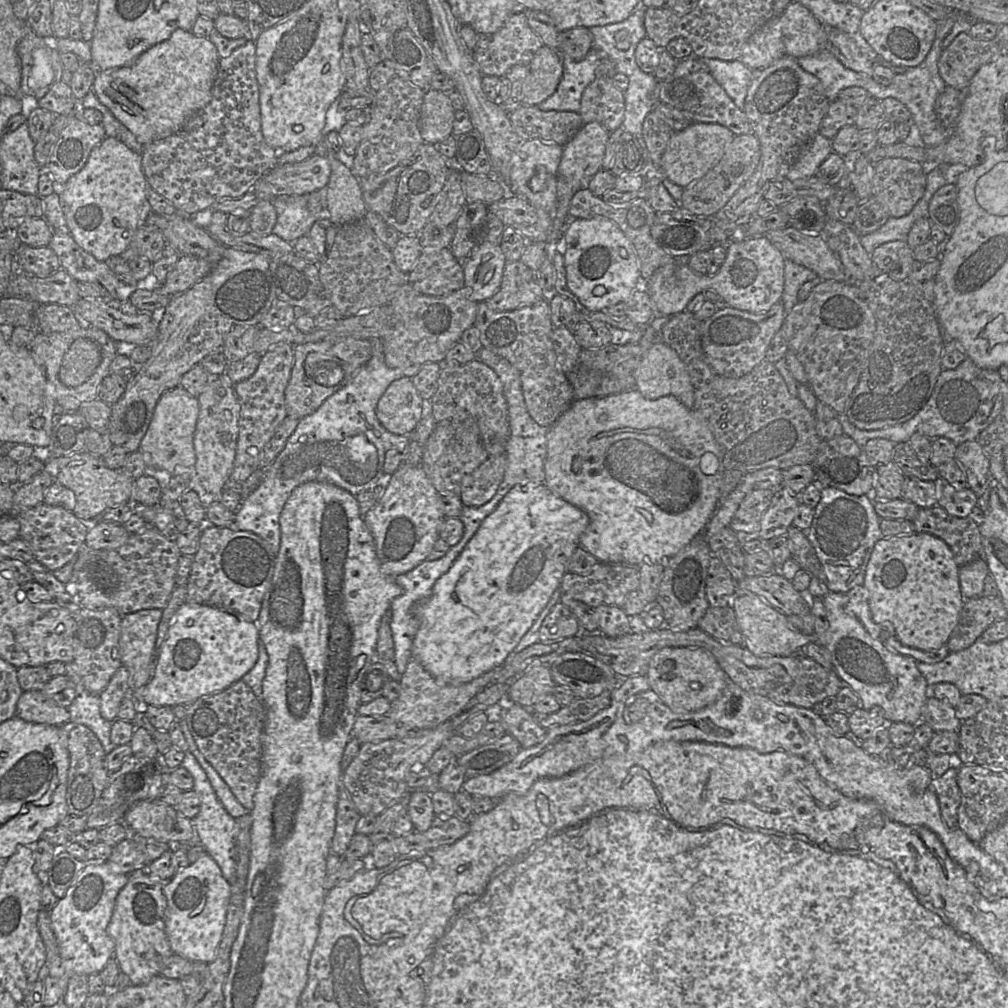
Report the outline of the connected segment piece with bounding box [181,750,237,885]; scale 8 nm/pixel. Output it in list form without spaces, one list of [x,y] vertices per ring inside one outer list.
[[[187,750],[181,766],[186,768],[193,776],[194,787],[193,790],[200,798],[200,811],[196,817],[191,819],[192,825],[195,828],[199,841],[205,848],[206,852],[216,861],[221,869],[223,876],[233,885],[236,882],[236,840],[235,827],[236,819],[223,807],[218,799],[205,771],[197,761],[196,757]]]

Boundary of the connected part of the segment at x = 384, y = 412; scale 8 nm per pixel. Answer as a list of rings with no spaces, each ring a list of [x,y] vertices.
[[[411,378],[393,381],[379,399],[376,416],[381,425],[396,435],[413,434],[423,411],[423,399]]]

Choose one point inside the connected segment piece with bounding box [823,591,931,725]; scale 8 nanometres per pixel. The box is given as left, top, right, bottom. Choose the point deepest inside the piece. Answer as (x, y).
(891, 681)

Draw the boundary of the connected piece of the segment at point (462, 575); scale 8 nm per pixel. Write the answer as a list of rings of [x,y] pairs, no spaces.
[[[530,482],[526,485],[513,487],[496,509],[482,521],[449,570],[435,582],[431,596],[418,605],[420,627],[413,642],[413,657],[434,677],[448,683],[469,682],[496,667],[500,667],[546,607],[553,592],[560,586],[564,574],[568,572],[568,561],[579,546],[580,536],[587,529],[589,522],[590,519],[586,512],[554,494],[543,483]]]

